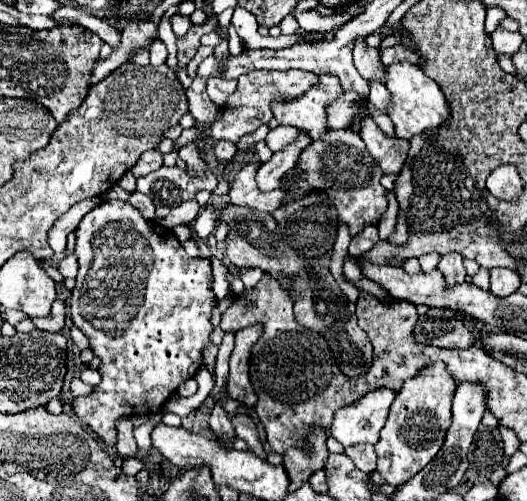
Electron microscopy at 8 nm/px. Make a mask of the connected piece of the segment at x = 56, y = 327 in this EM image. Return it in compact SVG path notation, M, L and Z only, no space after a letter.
M61 300L53 302L53 310L47 318L33 318L33 324L39 330L47 330L47 332L61 332L61 328L65 326L65 304Z

